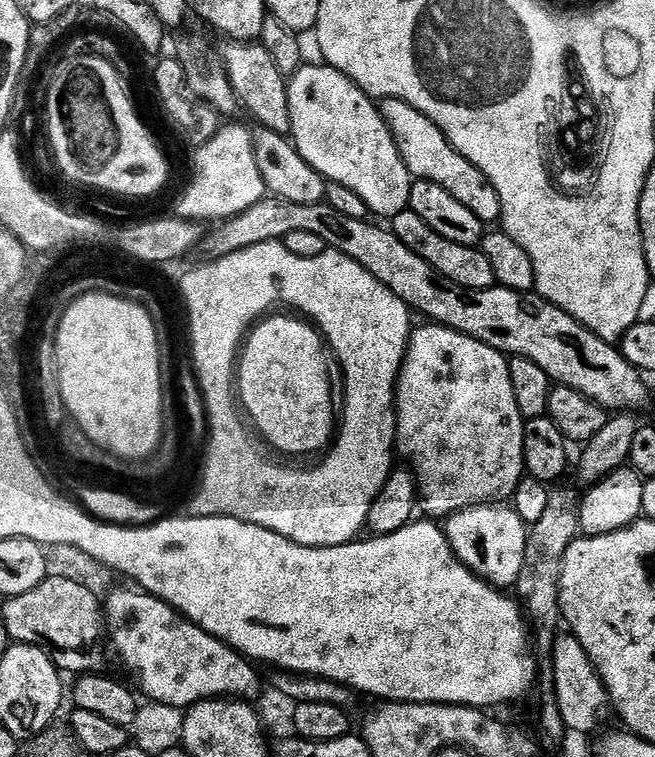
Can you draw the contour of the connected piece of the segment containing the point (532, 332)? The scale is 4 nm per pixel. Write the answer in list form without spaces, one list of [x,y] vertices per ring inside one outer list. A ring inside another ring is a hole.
[[[279,198],[262,199],[254,206],[242,210],[237,216],[227,217],[223,222],[217,223],[213,227],[217,227],[213,232],[205,231],[200,243],[194,249],[194,255],[200,264],[213,264],[216,260],[246,250],[250,246],[258,246],[271,240],[280,242],[286,234],[294,234],[294,230],[303,230],[310,234],[318,234],[318,238],[322,238],[322,242],[331,251],[346,254],[346,258],[358,262],[358,266],[362,266],[377,282],[391,290],[413,313],[421,312],[422,315],[428,316],[424,318],[431,323],[466,334],[494,350],[503,352],[509,358],[518,357],[524,352],[538,352],[538,336],[560,336],[566,330],[566,320],[572,316],[550,301],[542,299],[540,295],[515,292],[499,286],[486,290],[470,290],[458,286],[450,282],[450,278],[442,278],[442,274],[438,274],[425,260],[418,258],[418,254],[414,254],[414,250],[410,250],[410,246],[402,243],[387,227],[379,228],[378,225],[367,224],[356,216],[347,216],[346,213],[331,208],[330,204],[325,202],[314,206],[302,206]]]

